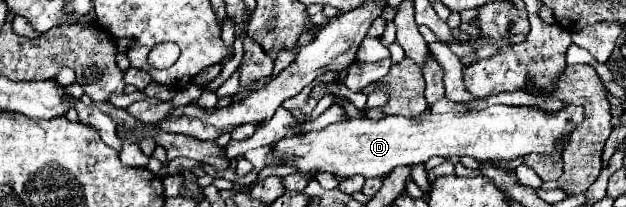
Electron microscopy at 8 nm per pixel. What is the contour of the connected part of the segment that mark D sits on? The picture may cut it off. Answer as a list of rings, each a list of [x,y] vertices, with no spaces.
[[[568,104],[558,112],[544,112],[540,108],[526,108],[526,106],[492,106],[482,112],[460,112],[460,114],[434,114],[430,110],[422,112],[418,118],[404,118],[404,116],[386,116],[382,120],[370,118],[348,118],[344,122],[330,124],[322,130],[308,132],[306,136],[290,136],[282,138],[276,148],[276,158],[286,156],[290,166],[298,166],[300,172],[320,170],[330,172],[336,176],[354,176],[360,174],[364,178],[380,178],[392,172],[396,166],[412,166],[418,162],[426,162],[432,156],[472,156],[478,162],[488,160],[512,160],[524,154],[548,154],[554,150],[554,142],[562,136],[568,138],[570,132],[584,120],[584,108]]]

